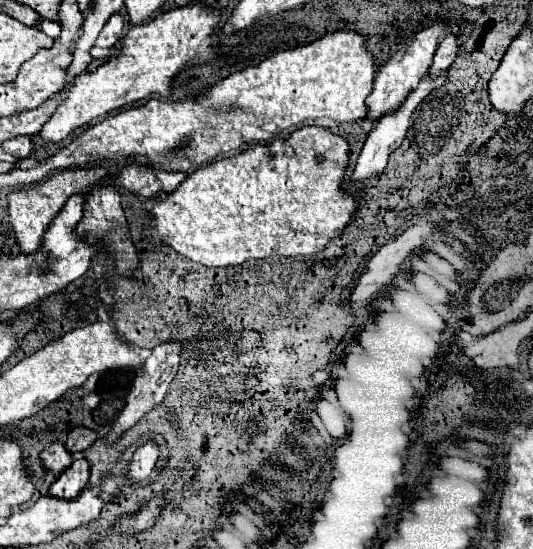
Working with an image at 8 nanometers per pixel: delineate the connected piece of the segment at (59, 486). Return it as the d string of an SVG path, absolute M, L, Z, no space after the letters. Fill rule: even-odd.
M74 459L74 463L62 471L62 475L52 483L48 495L58 499L76 499L86 487L90 477L90 465L86 459Z

